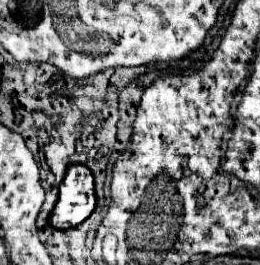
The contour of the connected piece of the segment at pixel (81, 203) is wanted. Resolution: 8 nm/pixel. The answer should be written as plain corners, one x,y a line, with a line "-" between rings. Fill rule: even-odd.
84,164
68,168
58,202
50,214
50,224
58,230
68,230
82,224
96,208
96,192
92,172

